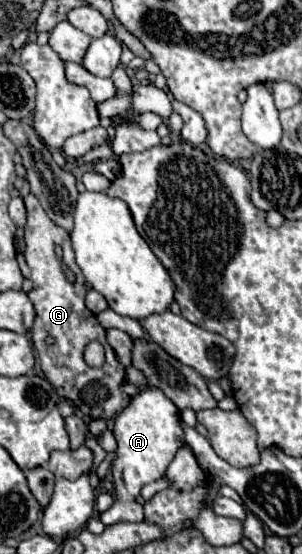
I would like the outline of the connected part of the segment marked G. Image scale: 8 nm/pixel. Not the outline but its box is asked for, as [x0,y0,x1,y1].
[23,195,131,421]

